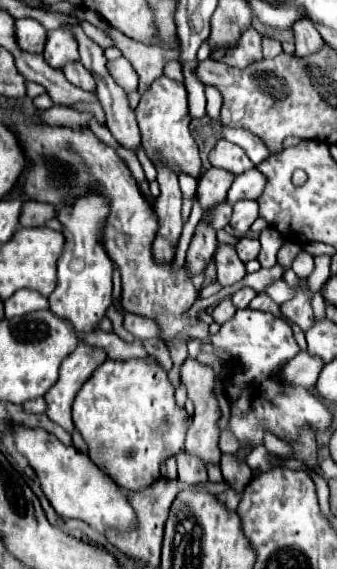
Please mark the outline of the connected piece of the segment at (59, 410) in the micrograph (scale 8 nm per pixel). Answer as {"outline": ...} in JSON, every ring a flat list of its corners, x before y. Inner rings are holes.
{"outline":[[78,342,76,350,66,356,60,368,58,382,48,390,44,396,48,402,46,414,50,420,72,432,72,402,76,392,82,388,82,384,92,376,92,372,106,360,106,352,102,348,94,348,90,344]]}

